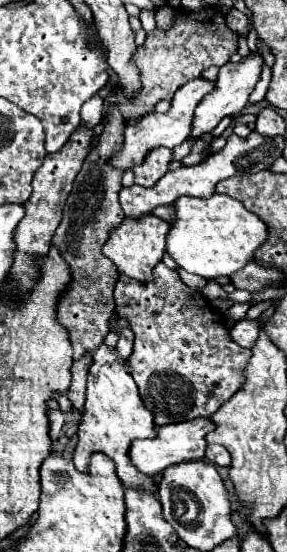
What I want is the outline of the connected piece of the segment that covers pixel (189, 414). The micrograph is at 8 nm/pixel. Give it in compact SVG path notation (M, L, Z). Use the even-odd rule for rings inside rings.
M159 263L155 267L153 279L147 283L123 277L121 273L115 285L115 311L119 317L127 319L129 327L135 333L133 353L127 359L127 365L131 377L139 387L139 395L145 407L153 413L155 427L197 417L211 417L231 395L235 395L243 387L251 349L239 347L235 341L231 341L223 315L217 313L201 295L197 301L197 293L181 281L177 271L171 271L163 263Z

